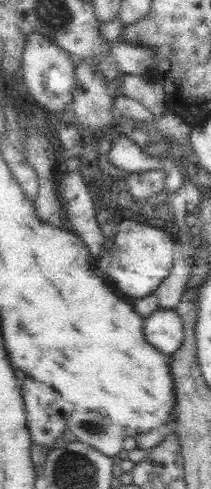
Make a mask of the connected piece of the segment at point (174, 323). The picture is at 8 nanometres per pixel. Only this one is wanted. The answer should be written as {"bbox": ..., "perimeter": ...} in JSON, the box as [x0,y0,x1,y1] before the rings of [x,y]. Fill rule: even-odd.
{"bbox":[144,308,187,356],"perimeter":[[[159,308],[144,322],[149,341],[170,356],[180,352],[187,336],[185,321],[179,312]]]}

